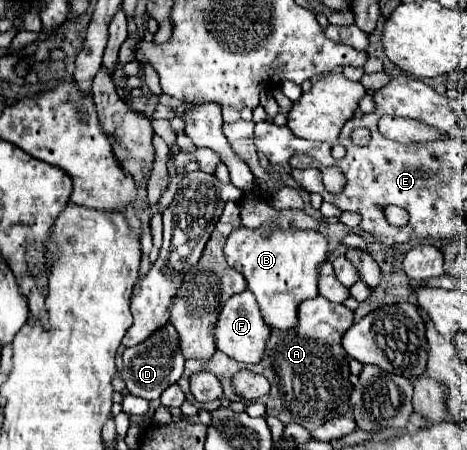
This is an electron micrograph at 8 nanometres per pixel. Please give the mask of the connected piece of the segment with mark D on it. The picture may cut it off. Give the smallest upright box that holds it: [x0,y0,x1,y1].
[122,324,184,402]

